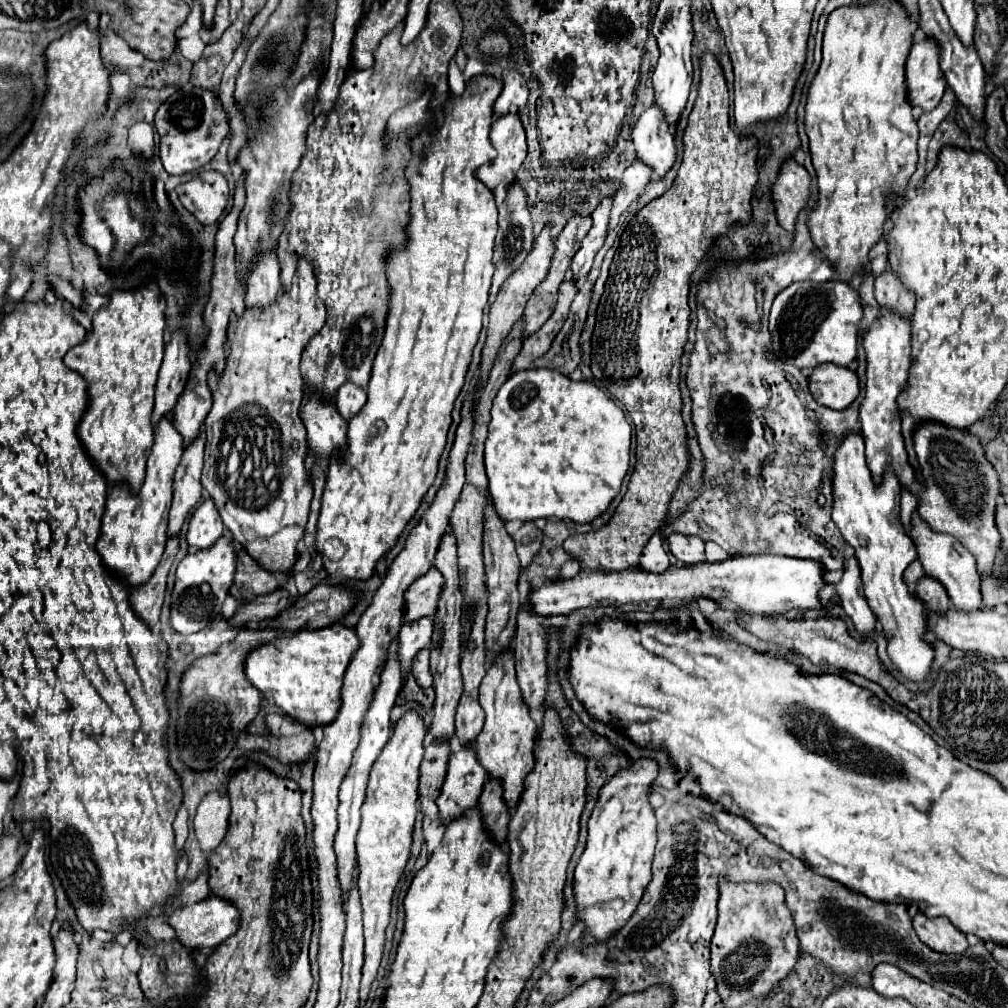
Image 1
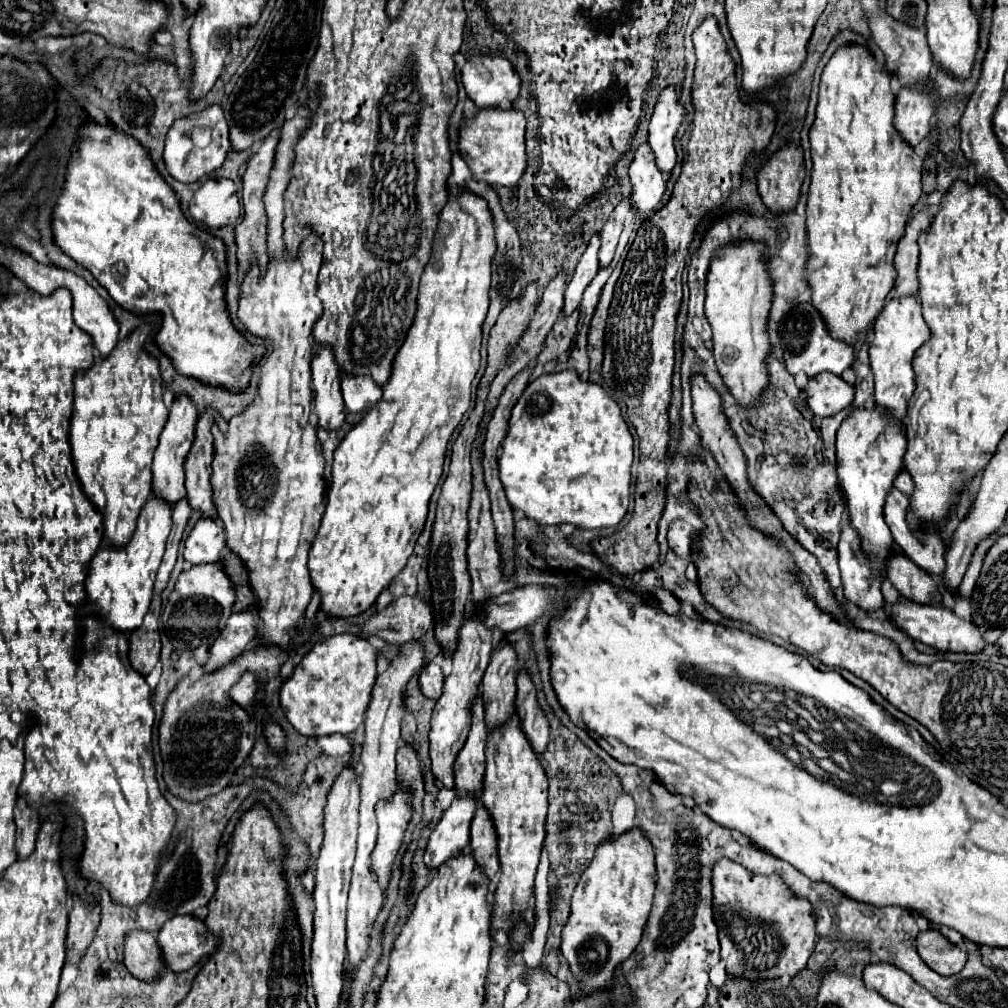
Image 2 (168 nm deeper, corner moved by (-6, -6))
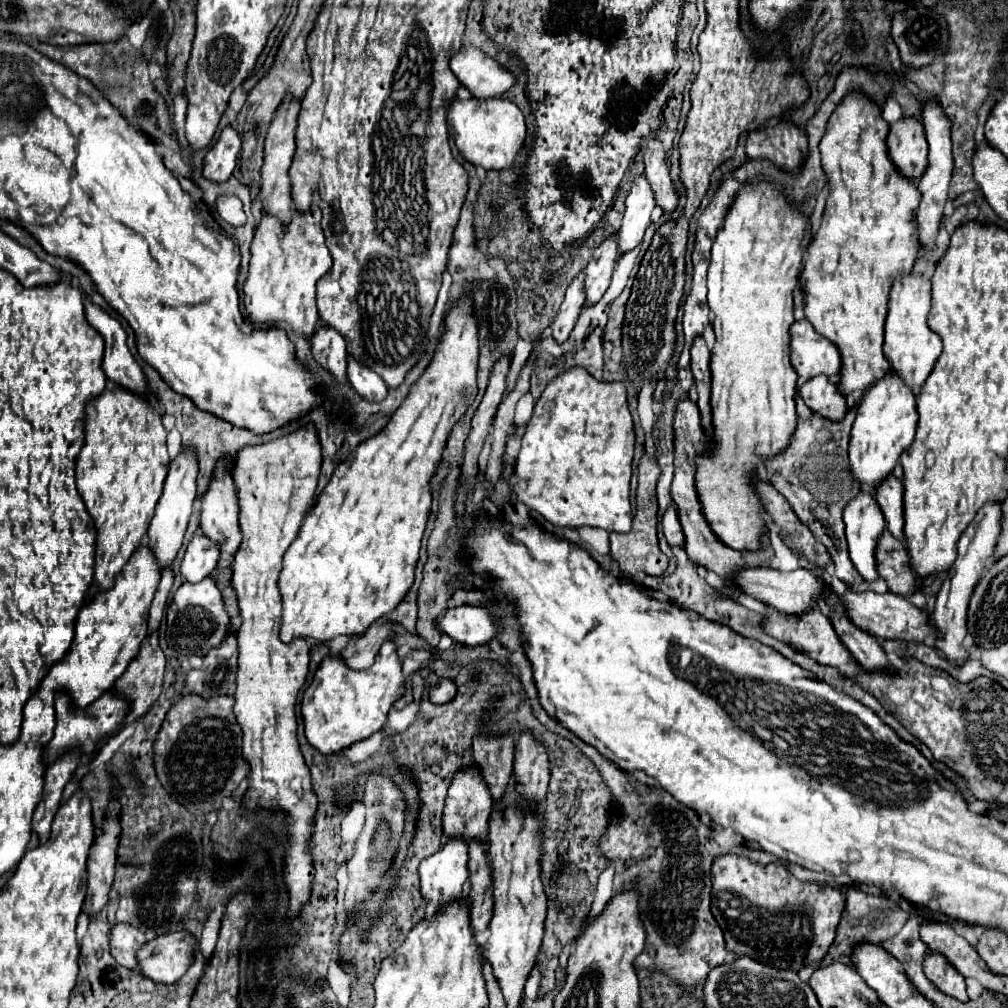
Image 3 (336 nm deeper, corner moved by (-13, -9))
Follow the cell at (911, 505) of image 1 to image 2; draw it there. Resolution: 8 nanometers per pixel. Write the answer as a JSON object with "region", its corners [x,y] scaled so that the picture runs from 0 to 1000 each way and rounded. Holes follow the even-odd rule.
{"region":[[[894,467],[888,476],[887,483],[890,483],[895,489],[903,492],[907,487],[907,478],[903,470]]]}

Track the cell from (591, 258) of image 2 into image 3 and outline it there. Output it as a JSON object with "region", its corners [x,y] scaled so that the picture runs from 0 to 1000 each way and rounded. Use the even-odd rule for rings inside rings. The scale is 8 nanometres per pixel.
{"region":[[[577,272],[573,276],[569,276],[569,280],[563,284],[562,288],[562,296],[550,315],[550,319],[546,321],[548,325],[548,333],[554,341],[560,341],[575,313],[575,308],[579,304],[579,280],[577,280]]]}

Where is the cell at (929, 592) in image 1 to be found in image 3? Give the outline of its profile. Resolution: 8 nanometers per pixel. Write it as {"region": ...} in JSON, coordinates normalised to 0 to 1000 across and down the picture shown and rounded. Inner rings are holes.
{"region":[[[881,526],[875,528],[869,540],[869,565],[873,573],[879,575],[881,585],[887,589],[903,591],[909,587],[909,569],[905,567],[901,560],[901,548],[899,542],[889,536]]]}

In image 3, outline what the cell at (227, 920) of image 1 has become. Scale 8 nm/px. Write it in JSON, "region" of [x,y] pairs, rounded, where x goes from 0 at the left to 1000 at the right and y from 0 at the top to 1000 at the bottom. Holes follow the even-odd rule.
{"region":[[[185,923],[155,929],[135,944],[139,966],[157,976],[173,976],[192,952],[190,938],[192,931]]]}

